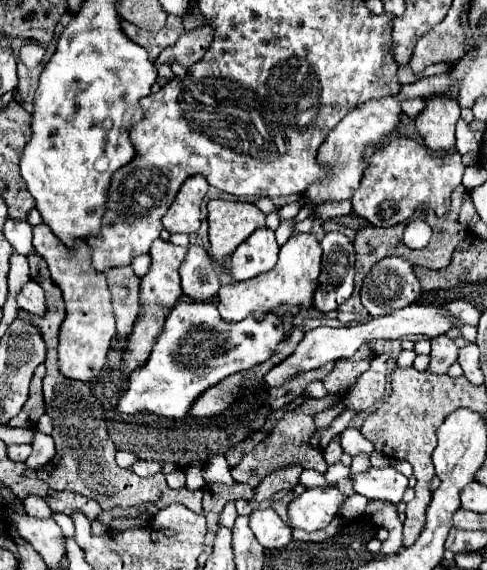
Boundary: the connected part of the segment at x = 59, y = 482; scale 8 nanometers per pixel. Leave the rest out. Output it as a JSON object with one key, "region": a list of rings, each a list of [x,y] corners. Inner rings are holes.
{"region":[[[32,253],[28,257],[30,261],[30,277],[45,290],[46,303],[48,303],[48,311],[46,317],[36,317],[32,313],[26,311],[18,311],[16,317],[30,321],[32,325],[36,325],[44,337],[46,343],[46,377],[44,377],[44,401],[46,401],[46,413],[54,419],[54,441],[56,441],[56,455],[54,459],[38,469],[38,477],[50,485],[50,489],[56,491],[70,491],[70,493],[80,493],[88,499],[94,499],[100,503],[102,509],[114,509],[114,507],[132,507],[132,505],[144,505],[144,503],[152,503],[158,509],[164,509],[172,503],[182,503],[184,507],[192,509],[194,513],[203,514],[202,506],[202,489],[188,491],[186,487],[174,491],[166,485],[166,479],[162,473],[142,479],[138,475],[134,475],[132,471],[126,471],[122,467],[116,465],[114,455],[116,455],[116,447],[112,445],[108,431],[106,431],[106,419],[104,419],[104,409],[100,407],[98,401],[94,401],[94,395],[90,393],[90,389],[86,387],[86,383],[82,381],[72,381],[66,379],[60,369],[58,369],[58,353],[56,353],[56,345],[58,345],[58,333],[60,333],[60,325],[66,317],[64,311],[64,299],[62,299],[62,291],[60,287],[52,281],[50,273],[48,273],[48,265],[46,261]]]}

